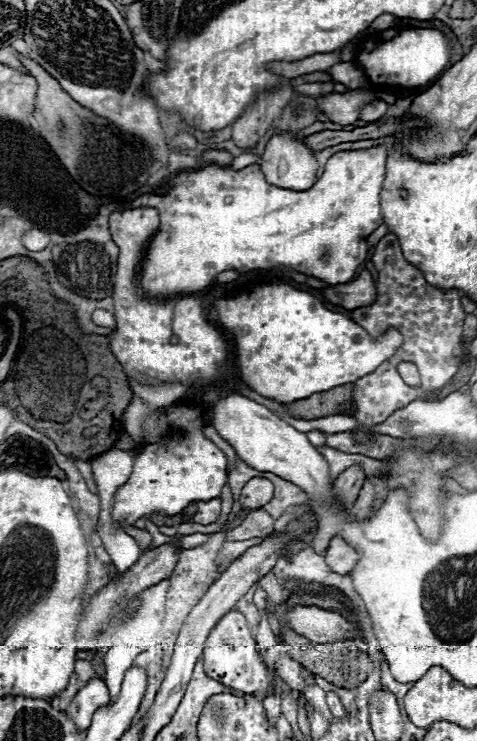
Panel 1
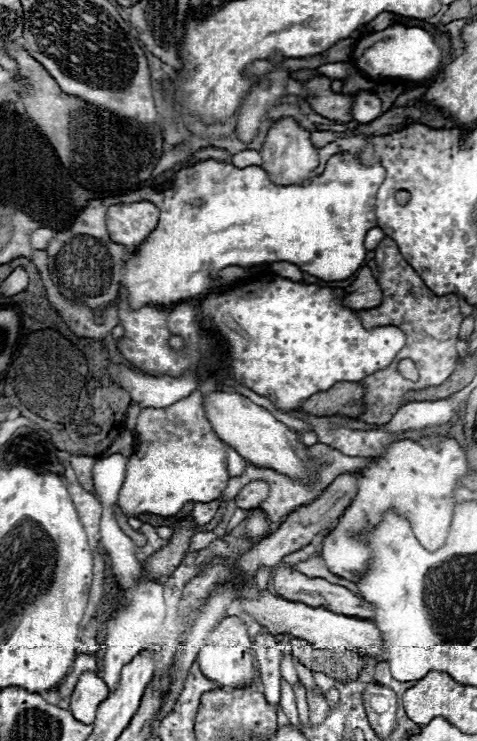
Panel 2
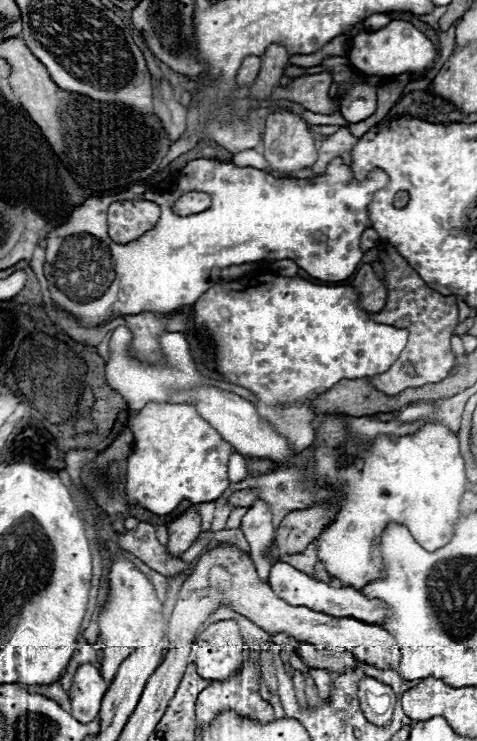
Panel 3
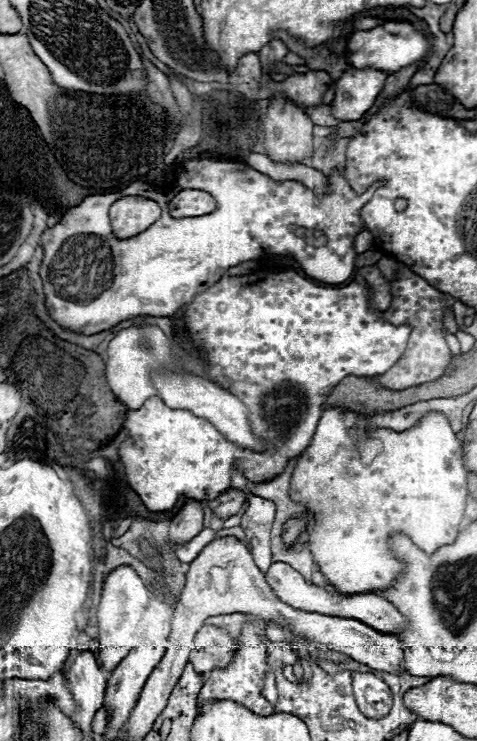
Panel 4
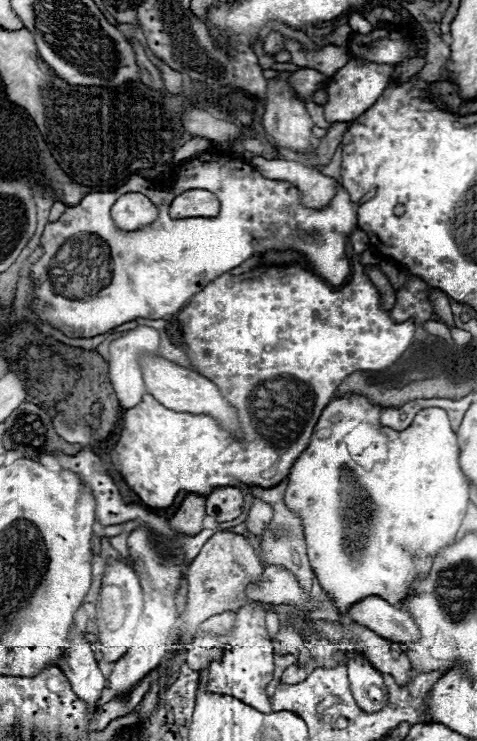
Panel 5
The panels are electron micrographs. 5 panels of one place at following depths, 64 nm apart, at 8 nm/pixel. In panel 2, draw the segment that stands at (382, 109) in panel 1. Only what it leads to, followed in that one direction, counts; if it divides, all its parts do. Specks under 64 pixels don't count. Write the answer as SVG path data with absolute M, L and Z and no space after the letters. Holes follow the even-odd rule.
M358 90L354 94L350 114L352 114L354 122L368 124L380 116L380 108L382 108L382 102L376 98L376 94L372 94L370 90Z

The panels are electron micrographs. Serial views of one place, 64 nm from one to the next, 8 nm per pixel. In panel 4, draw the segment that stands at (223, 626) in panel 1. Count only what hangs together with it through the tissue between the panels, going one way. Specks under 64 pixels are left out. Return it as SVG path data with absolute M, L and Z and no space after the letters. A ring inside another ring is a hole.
M204 626L194 640L190 650L190 664L196 672L206 674L212 668L224 668L232 660L236 650L236 640L214 626Z

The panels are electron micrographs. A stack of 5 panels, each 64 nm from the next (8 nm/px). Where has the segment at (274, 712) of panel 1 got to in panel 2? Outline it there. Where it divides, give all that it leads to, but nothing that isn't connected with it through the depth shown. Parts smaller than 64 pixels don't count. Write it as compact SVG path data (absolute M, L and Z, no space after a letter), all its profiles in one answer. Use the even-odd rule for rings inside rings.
M262 630L260 636L252 640L252 650L258 658L258 670L260 670L260 680L262 680L262 692L268 700L268 704L278 706L280 702L280 660L282 660L282 650L274 642L274 636Z

